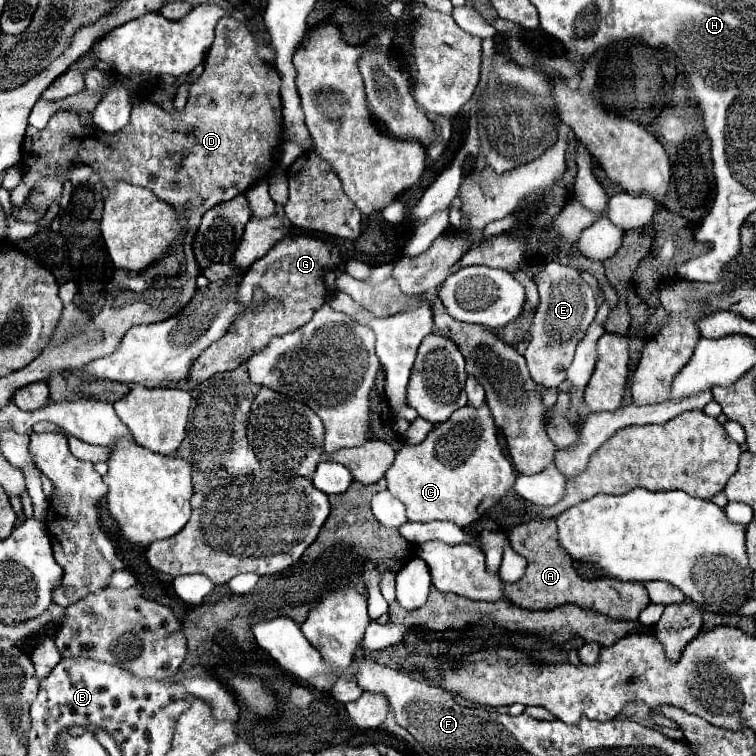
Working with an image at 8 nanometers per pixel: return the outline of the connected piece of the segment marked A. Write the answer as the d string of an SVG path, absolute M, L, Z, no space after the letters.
M554 518L548 520L530 520L510 530L510 544L512 548L528 560L526 576L520 582L506 584L508 598L528 610L550 610L562 604L580 604L582 608L596 610L606 614L608 618L628 618L638 620L640 612L650 604L648 592L642 584L636 582L616 582L612 578L598 578L598 580L584 580L572 568L572 562L564 550L560 550L556 542L556 522Z

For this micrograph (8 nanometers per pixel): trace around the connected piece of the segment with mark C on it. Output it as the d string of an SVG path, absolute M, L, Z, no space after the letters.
M484 404L480 410L472 410L472 406L464 406L456 410L446 422L436 426L424 442L410 446L404 444L402 450L396 454L394 464L386 472L388 490L406 506L406 516L410 522L432 522L432 520L450 520L458 526L468 526L476 522L486 510L496 506L502 496L512 488L516 480L514 466L502 454L498 444L498 434L494 426L494 418Z

